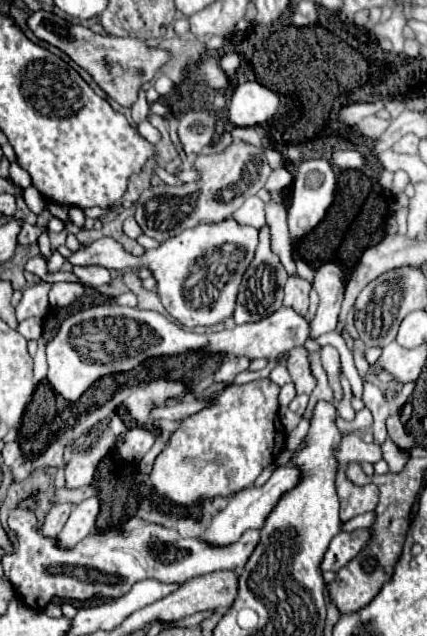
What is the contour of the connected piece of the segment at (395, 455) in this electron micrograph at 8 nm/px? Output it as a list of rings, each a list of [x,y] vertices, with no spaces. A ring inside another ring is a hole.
[[[386,439],[386,443],[382,445],[382,453],[384,453],[384,461],[388,463],[388,467],[390,467],[392,473],[400,473],[400,471],[404,469],[404,465],[406,465],[406,457],[408,457],[408,455],[402,453],[400,447],[396,447],[394,441]]]

